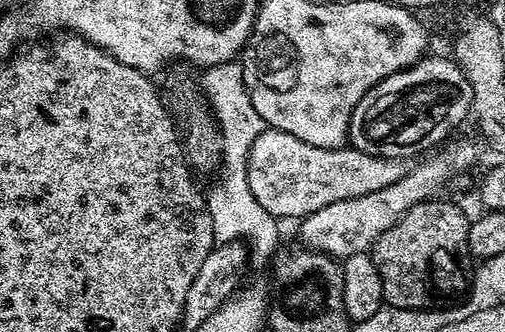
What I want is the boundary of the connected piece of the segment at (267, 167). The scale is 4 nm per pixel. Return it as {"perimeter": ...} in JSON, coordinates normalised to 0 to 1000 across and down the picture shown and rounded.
{"perimeter":[[[527,383],[505,416],[493,455],[489,536],[497,584],[505,584],[505,608],[513,608],[535,651],[602,657],[624,633],[640,633],[640,620],[655,620],[655,608],[743,584],[743,572],[758,572],[758,560],[774,560],[790,548],[790,536],[806,536],[820,503],[820,485],[808,470],[737,470],[697,440],[634,446],[549,386]]]}

